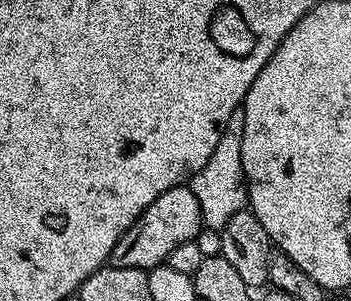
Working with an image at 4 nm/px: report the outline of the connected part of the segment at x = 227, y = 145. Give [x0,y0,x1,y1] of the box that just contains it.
[188,111,248,231]

